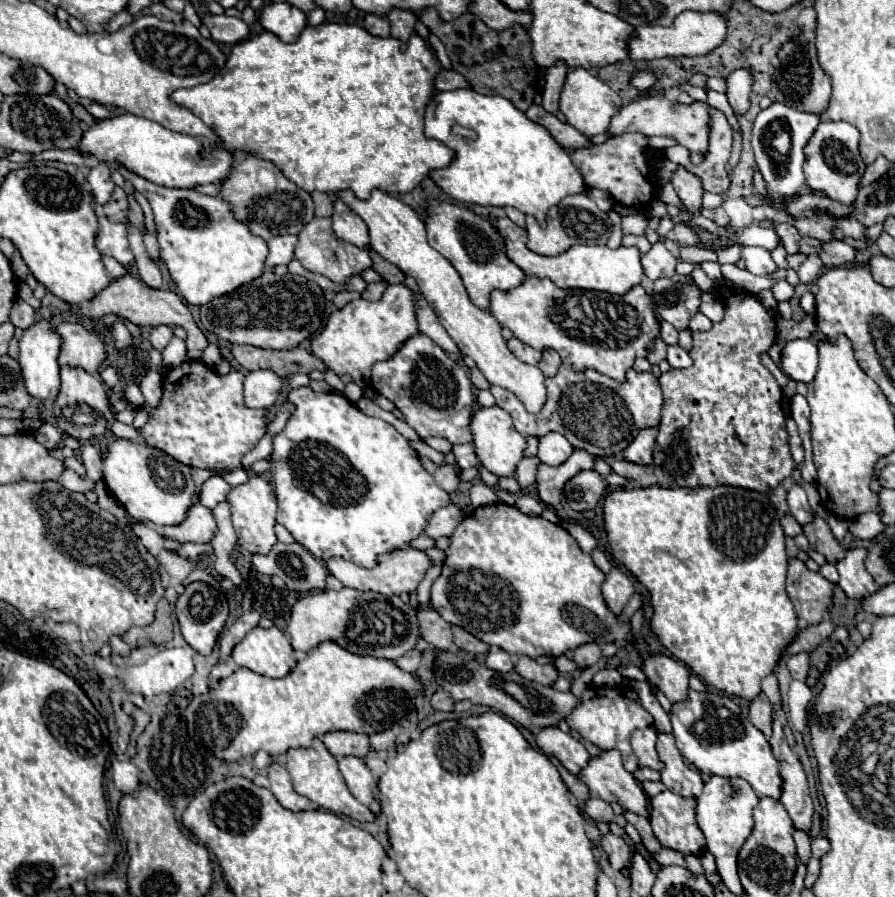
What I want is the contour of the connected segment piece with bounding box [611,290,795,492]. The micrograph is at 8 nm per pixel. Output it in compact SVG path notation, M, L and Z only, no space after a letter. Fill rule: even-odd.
M741 290L725 294L723 310L723 320L715 322L711 330L693 332L693 348L689 350L693 364L681 370L671 368L669 372L663 372L659 376L663 392L663 414L653 454L655 460L653 464L649 464L649 468L631 464L623 458L611 458L611 462L617 460L611 464L611 468L615 470L617 464L617 472L625 472L623 478L631 474L633 478L627 480L637 480L641 486L657 484L661 488L697 488L725 484L755 492L771 492L795 470L795 462L791 460L787 444L785 416L781 410L783 392L773 374L759 360L759 354L767 352L775 342L775 318L757 296ZM647 468L651 472L649 478L645 478Z

